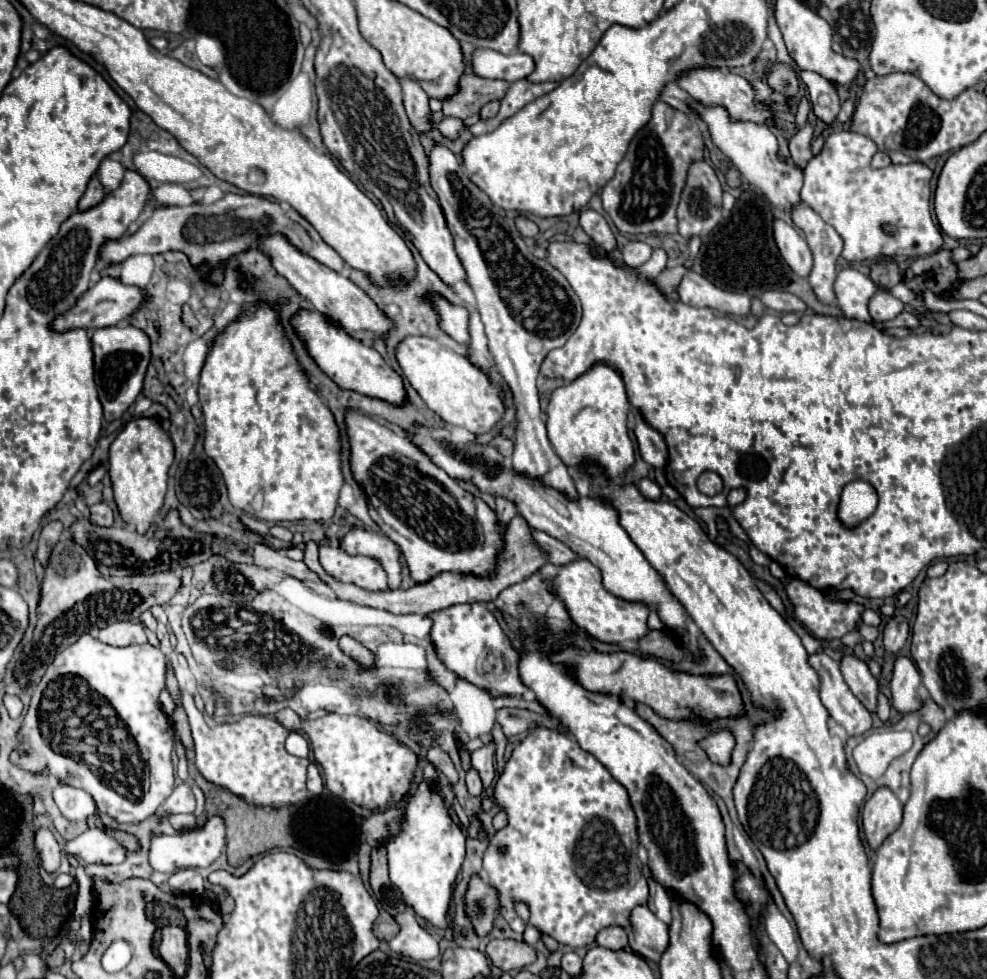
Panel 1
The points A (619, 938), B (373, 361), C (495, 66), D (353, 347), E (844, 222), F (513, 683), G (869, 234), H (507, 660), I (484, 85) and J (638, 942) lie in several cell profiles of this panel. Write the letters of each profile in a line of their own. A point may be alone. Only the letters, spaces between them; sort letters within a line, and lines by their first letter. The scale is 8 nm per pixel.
A
B D
C
E G
F H
I
J

